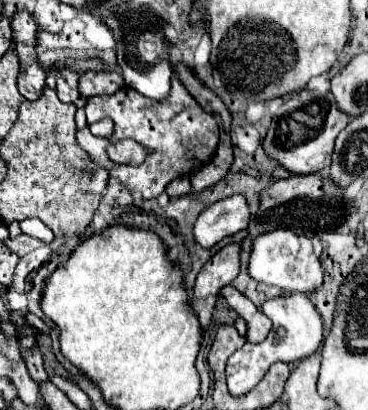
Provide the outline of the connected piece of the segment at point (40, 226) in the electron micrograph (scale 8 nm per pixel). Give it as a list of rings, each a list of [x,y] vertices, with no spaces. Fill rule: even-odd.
[[[33,218],[33,220],[23,220],[21,222],[21,230],[33,238],[39,238],[39,240],[45,240],[45,242],[51,242],[55,236],[51,232],[51,228],[47,228],[47,224],[43,224],[41,220]]]

